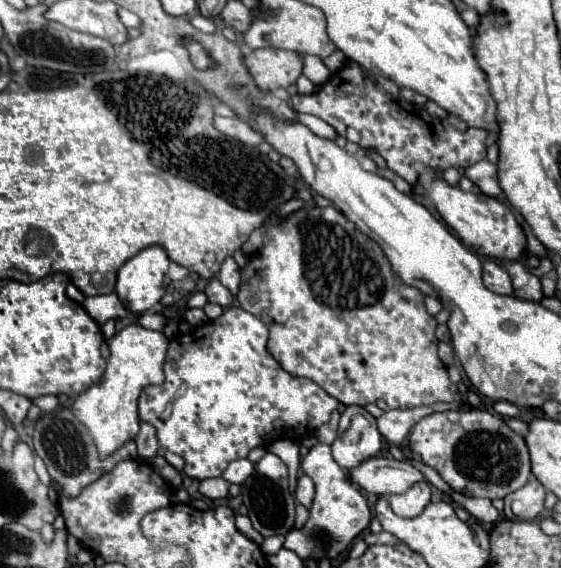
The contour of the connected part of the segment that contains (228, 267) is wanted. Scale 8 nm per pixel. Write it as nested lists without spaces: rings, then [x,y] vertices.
[[[227,257],[225,263],[221,265],[219,281],[221,281],[221,283],[223,283],[233,295],[237,295],[237,291],[239,291],[239,283],[241,283],[241,277],[239,277],[239,267],[237,267],[237,263],[233,261],[233,257]]]

